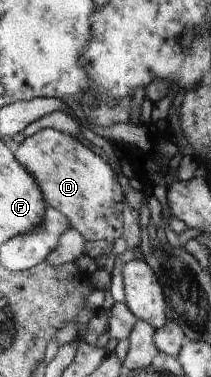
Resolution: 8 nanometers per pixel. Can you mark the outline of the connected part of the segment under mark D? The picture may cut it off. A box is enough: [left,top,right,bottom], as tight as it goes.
[17,128,124,242]

